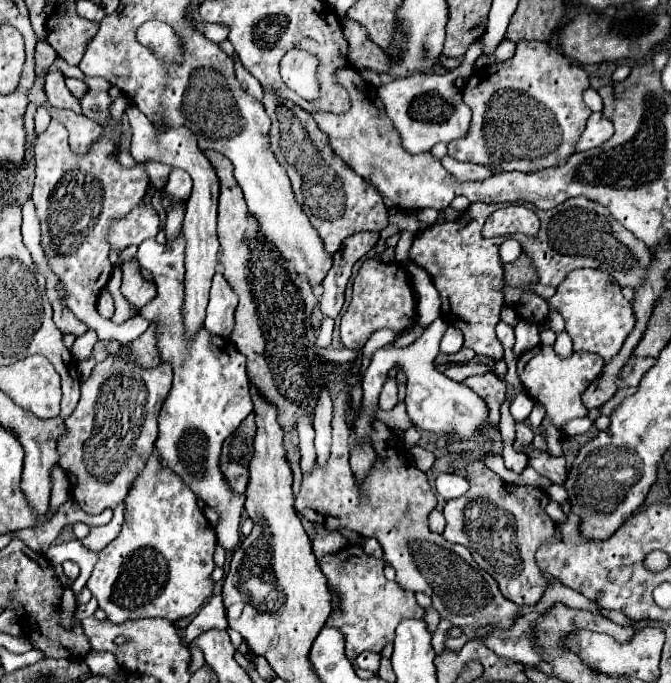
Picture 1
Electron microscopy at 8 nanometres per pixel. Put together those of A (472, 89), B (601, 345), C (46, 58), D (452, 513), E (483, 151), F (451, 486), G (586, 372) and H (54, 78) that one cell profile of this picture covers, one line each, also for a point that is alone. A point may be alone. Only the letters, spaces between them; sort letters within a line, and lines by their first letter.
A E
B
C
D
F
G
H

